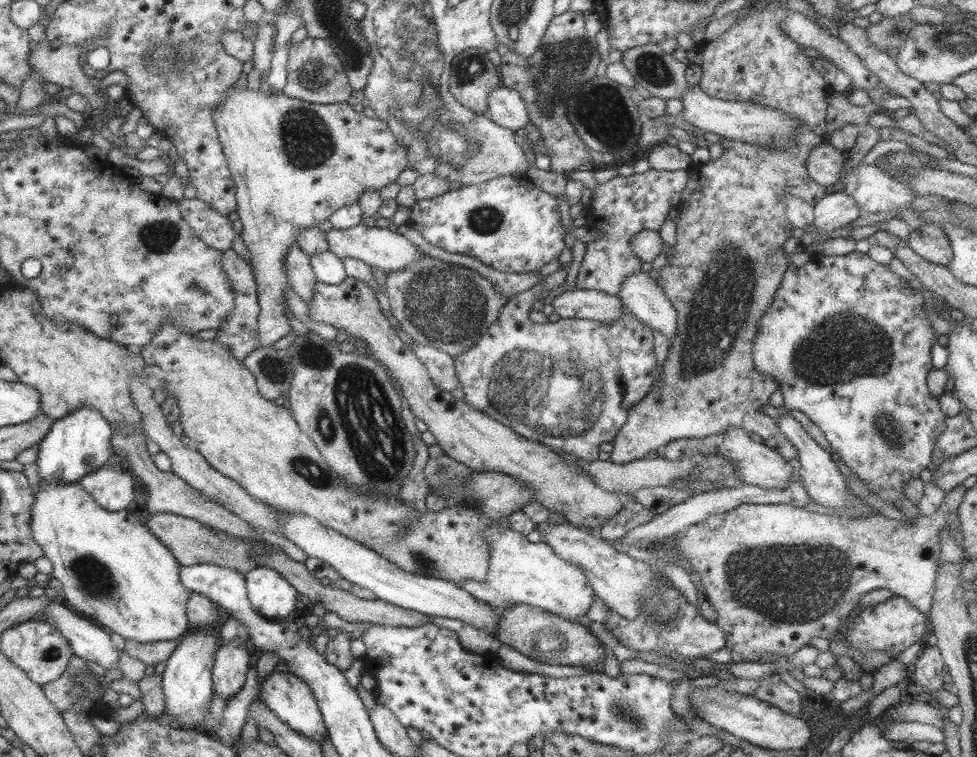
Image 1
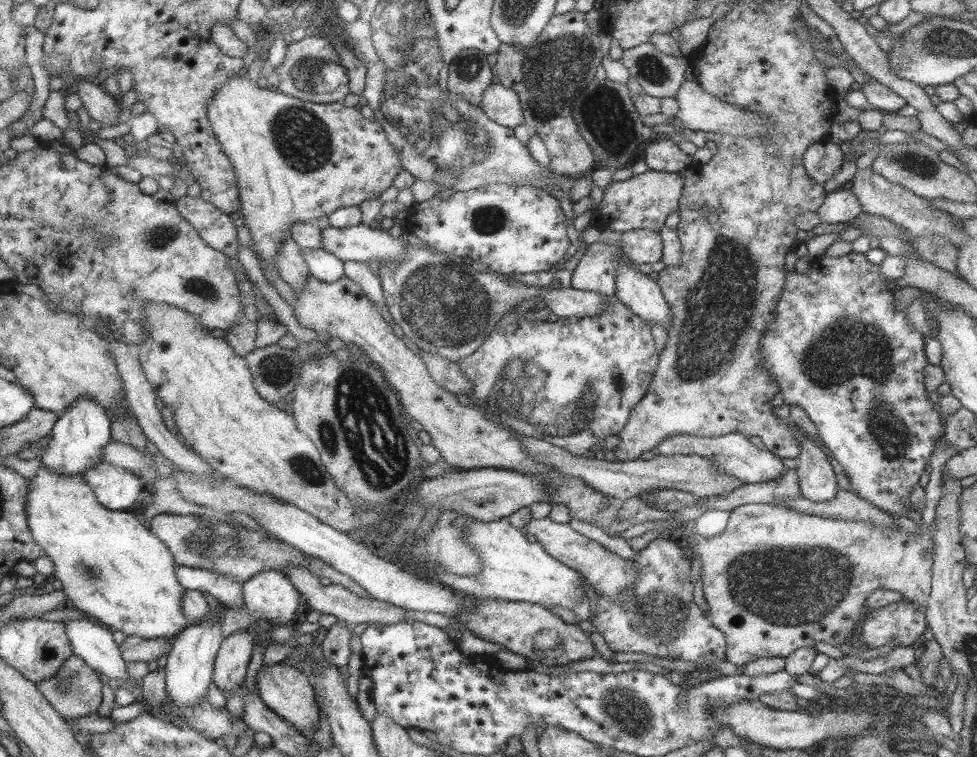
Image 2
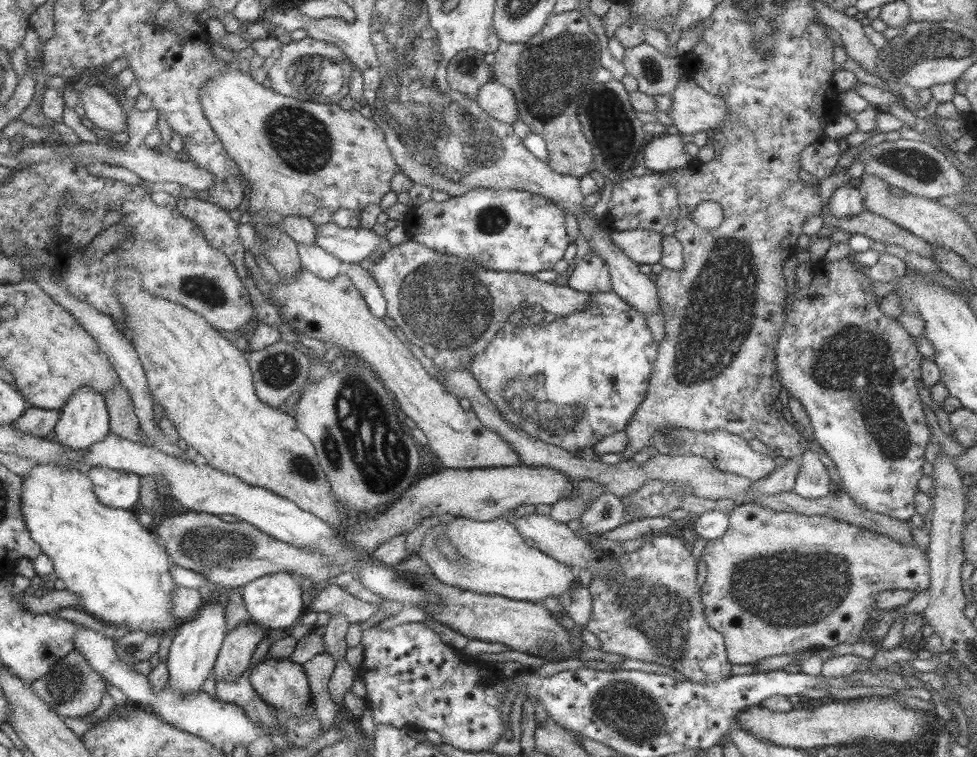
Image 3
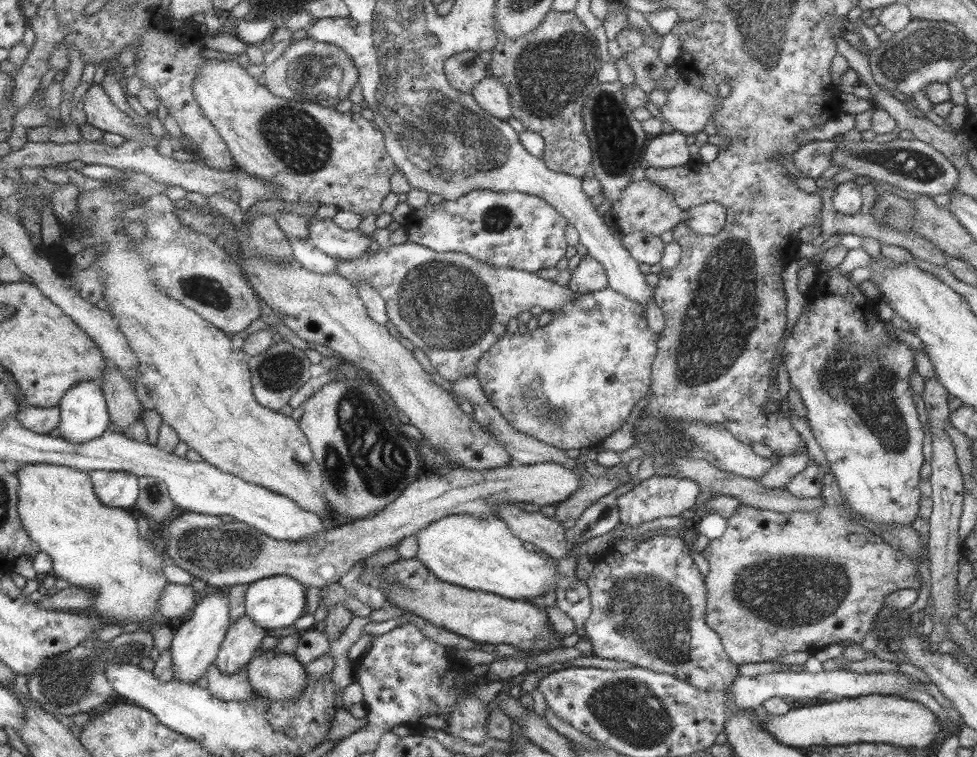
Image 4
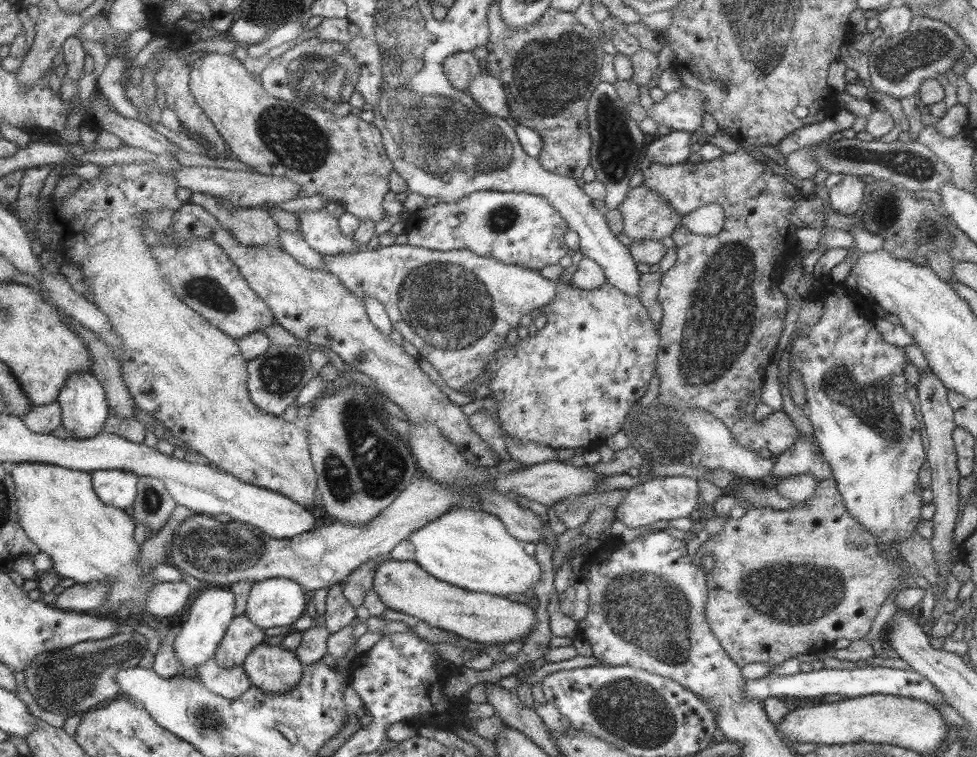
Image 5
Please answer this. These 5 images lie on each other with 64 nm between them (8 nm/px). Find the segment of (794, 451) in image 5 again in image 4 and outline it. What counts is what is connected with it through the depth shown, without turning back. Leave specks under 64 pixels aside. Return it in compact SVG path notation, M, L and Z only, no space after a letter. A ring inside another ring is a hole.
M801 450L793 456L779 457L774 467L758 479L761 488L785 489L785 484L809 465L809 458L806 450Z

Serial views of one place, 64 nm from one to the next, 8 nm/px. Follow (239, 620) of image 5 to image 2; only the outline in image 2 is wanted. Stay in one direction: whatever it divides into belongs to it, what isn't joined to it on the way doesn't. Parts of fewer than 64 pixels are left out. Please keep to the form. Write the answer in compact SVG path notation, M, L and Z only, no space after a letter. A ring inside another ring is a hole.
M245 629L233 632L222 642L214 664L215 687L223 692L238 688L244 682L245 668L257 634Z

